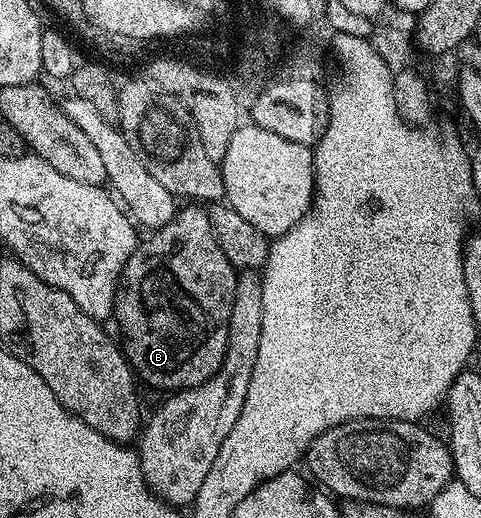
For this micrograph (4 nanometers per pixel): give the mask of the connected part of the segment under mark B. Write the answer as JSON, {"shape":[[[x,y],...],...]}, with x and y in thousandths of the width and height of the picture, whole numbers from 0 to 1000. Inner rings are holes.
{"shape":[[[378,398],[358,427],[312,454],[304,469],[287,467],[256,519],[233,614],[243,616],[279,726],[310,747],[362,759],[418,743],[464,705],[497,523],[455,481],[424,398]]]}

